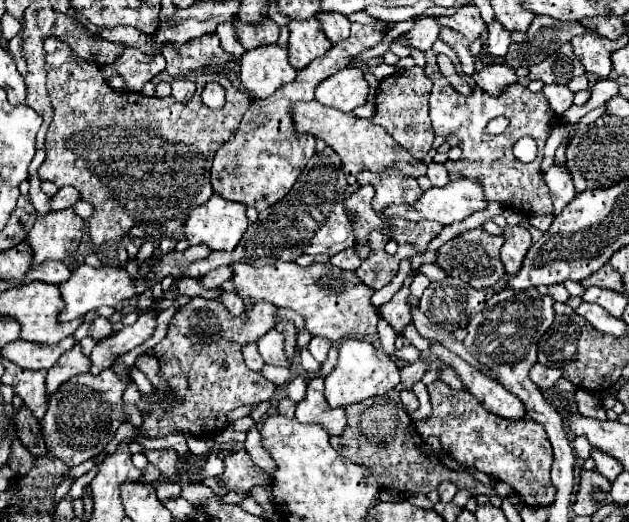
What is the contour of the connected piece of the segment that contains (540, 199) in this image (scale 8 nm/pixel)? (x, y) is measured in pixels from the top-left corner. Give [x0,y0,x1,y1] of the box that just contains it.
[423,39,557,215]

